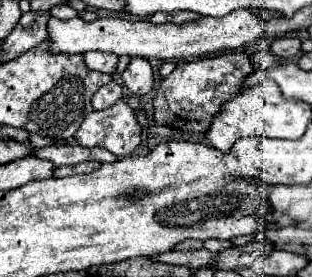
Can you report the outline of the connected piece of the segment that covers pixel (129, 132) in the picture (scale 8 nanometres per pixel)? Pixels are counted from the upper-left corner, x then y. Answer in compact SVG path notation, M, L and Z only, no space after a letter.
M117 100L107 110L91 112L73 138L83 148L102 147L115 156L129 156L141 144L138 130L134 111L125 100Z

